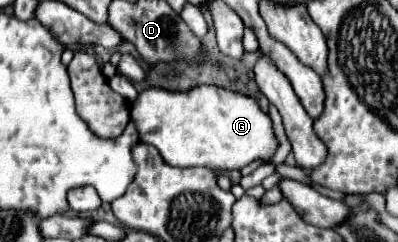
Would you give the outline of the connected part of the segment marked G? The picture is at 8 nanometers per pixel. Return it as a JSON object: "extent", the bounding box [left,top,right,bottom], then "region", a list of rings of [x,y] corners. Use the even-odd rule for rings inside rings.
{"extent":[130,85,276,171],"region":[[[196,85],[188,91],[168,91],[162,87],[148,87],[132,101],[130,119],[134,121],[140,143],[148,143],[158,149],[160,157],[172,167],[210,167],[214,171],[242,169],[254,159],[272,159],[276,151],[276,137],[272,131],[272,121],[260,111],[252,97],[228,91],[216,85]]]}

